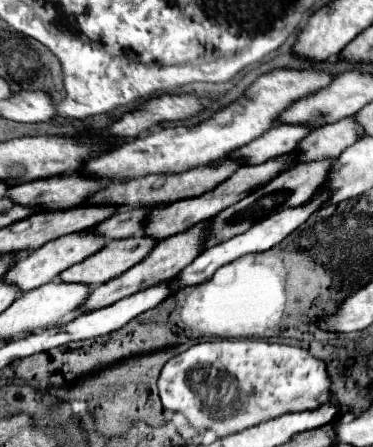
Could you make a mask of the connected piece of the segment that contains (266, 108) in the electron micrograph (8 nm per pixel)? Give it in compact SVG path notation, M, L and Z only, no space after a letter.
M274 68L268 74L260 76L254 84L250 84L242 98L218 110L212 118L198 124L190 124L190 126L160 128L156 132L148 132L138 138L128 138L126 144L120 144L110 154L88 160L82 166L82 172L90 176L106 176L106 178L124 180L124 178L138 178L146 174L158 174L158 172L174 174L174 172L184 172L196 166L216 162L228 156L230 152L250 144L252 140L272 130L274 126L278 126L280 124L278 118L290 104L294 104L296 100L304 96L314 94L316 90L326 88L334 78L336 76L332 72L322 72L316 68L306 68L306 70Z

